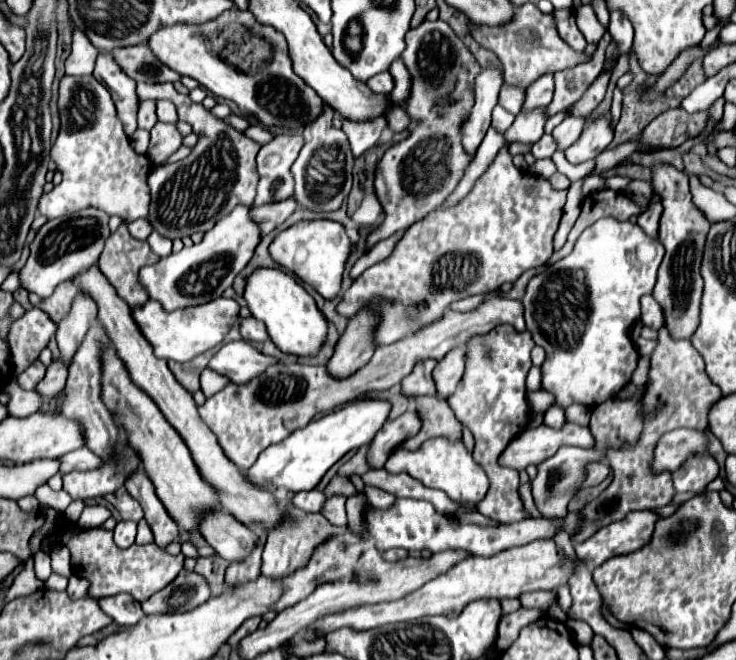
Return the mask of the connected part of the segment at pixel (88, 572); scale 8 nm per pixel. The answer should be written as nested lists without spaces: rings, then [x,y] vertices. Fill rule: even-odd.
[[[65,514],[57,518],[57,544],[69,548],[71,554],[71,568],[73,574],[89,580],[87,598],[101,600],[113,594],[127,592],[137,602],[145,602],[151,594],[165,588],[175,576],[183,570],[183,554],[167,554],[163,548],[153,544],[133,544],[125,550],[117,548],[113,542],[113,532],[105,528],[73,528]]]

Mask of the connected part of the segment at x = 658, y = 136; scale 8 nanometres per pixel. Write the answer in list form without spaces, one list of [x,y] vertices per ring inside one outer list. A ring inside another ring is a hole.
[[[673,108],[659,114],[643,132],[641,142],[665,148],[677,148],[685,140],[699,136],[709,122],[709,112],[689,114],[683,108]]]

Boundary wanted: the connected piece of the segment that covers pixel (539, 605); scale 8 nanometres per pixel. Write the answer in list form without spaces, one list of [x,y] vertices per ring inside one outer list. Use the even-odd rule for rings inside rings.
[[[541,590],[539,592],[527,592],[519,600],[521,600],[523,608],[537,608],[543,614],[547,614],[549,608],[557,602],[557,592],[541,592]]]

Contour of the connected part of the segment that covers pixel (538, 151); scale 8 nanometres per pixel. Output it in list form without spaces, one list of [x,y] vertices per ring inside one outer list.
[[[543,134],[543,136],[533,144],[531,154],[533,154],[535,158],[549,158],[555,150],[557,150],[555,140],[553,140],[549,134]]]

